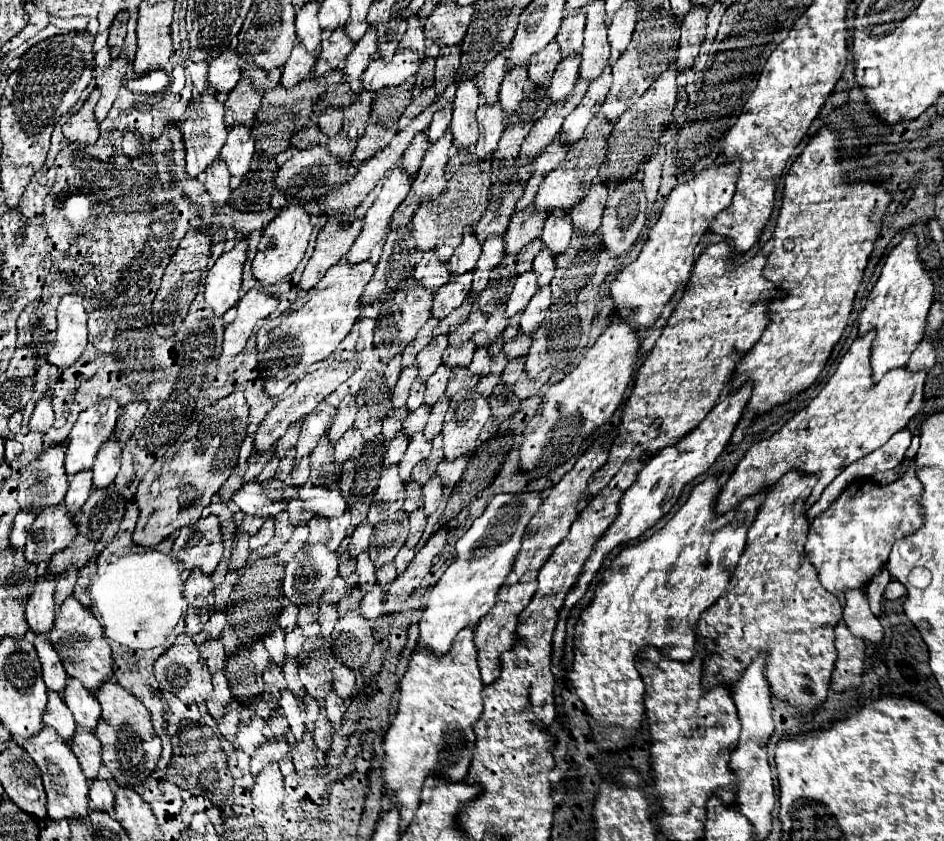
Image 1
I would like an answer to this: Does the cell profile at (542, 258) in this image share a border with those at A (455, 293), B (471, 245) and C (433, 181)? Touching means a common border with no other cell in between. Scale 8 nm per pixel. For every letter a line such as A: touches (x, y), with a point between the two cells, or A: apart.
A: apart
B: apart
C: apart

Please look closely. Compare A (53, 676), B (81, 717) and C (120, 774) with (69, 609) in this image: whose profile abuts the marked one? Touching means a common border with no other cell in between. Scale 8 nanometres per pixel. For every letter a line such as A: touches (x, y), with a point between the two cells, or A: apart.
A: touches (58, 657)
B: touches (83, 685)
C: touches (102, 685)

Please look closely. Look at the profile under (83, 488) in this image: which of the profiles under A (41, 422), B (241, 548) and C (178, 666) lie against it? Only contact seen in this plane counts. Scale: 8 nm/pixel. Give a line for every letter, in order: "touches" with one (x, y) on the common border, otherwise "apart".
A: apart
B: apart
C: apart

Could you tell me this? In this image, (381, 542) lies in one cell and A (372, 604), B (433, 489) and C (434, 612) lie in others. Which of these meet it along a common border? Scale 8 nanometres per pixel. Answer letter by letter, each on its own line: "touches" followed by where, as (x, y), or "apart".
A: apart
B: apart
C: apart

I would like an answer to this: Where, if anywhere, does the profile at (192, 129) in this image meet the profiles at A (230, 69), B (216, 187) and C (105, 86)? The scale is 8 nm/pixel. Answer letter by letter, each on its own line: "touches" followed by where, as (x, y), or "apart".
A: touches (215, 94)
B: touches (212, 162)
C: apart

